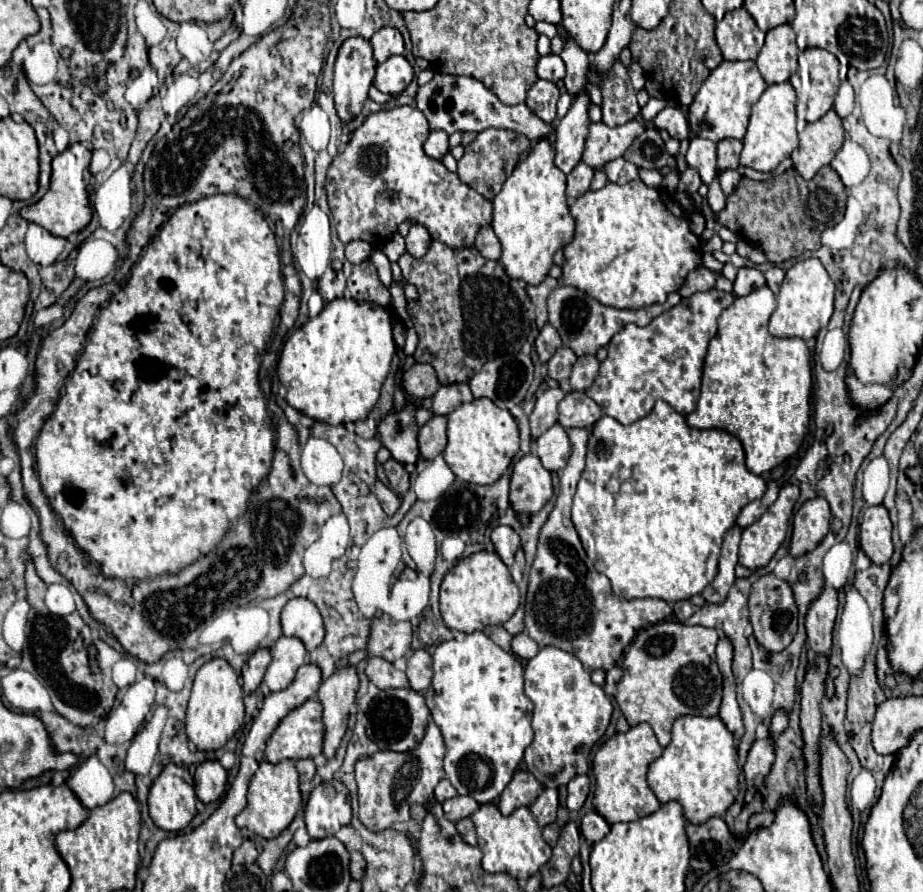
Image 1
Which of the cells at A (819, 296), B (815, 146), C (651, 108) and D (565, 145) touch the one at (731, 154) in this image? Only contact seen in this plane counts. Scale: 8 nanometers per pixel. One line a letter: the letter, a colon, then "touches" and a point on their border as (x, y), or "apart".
A: apart
B: apart
C: apart
D: apart

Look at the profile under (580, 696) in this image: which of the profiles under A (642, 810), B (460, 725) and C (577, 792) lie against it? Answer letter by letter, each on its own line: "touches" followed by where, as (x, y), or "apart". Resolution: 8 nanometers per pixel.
A: touches (590, 758)
B: touches (532, 712)
C: touches (574, 777)

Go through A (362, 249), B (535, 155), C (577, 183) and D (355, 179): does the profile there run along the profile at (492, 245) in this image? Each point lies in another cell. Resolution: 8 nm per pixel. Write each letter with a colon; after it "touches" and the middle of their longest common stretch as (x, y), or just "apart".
A: apart
B: touches (498, 241)
C: apart
D: touches (477, 232)

